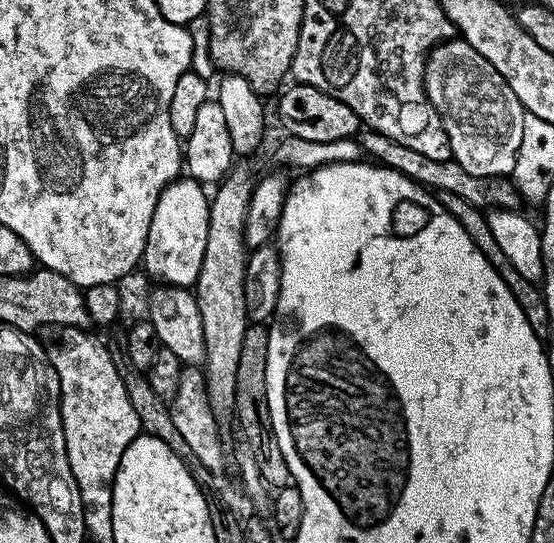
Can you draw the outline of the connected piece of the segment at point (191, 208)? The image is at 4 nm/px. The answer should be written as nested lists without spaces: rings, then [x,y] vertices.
[[[181,175],[169,183],[155,203],[155,215],[151,215],[151,227],[147,231],[143,269],[164,284],[196,286],[199,267],[203,267],[203,251],[207,251],[211,197],[208,192],[205,194],[205,189],[202,182]]]

